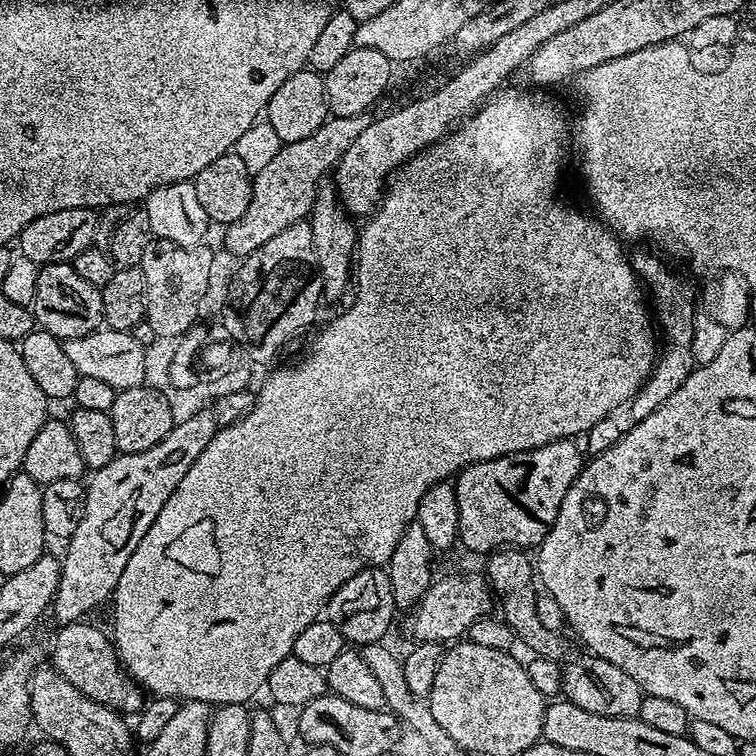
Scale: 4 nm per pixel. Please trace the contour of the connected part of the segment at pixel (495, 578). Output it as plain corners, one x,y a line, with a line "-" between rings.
502,548
487,557
486,579
498,601
499,615
512,628
517,641
529,648
532,656
541,656
561,662
569,659
568,640
563,631
550,630
538,618
538,577
534,571
534,560
527,551
518,548

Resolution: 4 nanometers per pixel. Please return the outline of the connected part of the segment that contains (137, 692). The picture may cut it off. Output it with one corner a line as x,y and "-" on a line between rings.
88,622
61,624
55,629
56,637
52,640
51,667
56,669
66,682
78,686
86,698
98,702
102,706
112,708
118,714
139,713
146,703
145,693
139,684
128,675
120,656
116,653
116,645
109,633
95,628

